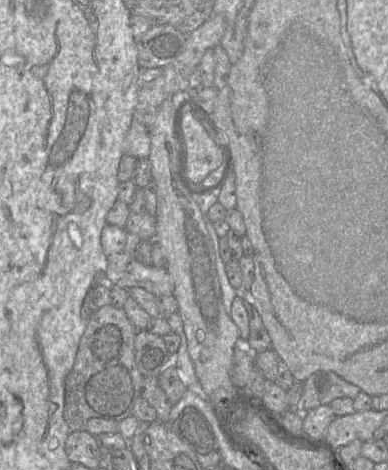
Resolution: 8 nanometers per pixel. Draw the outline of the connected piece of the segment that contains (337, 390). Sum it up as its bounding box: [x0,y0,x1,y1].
[302,371,361,413]

